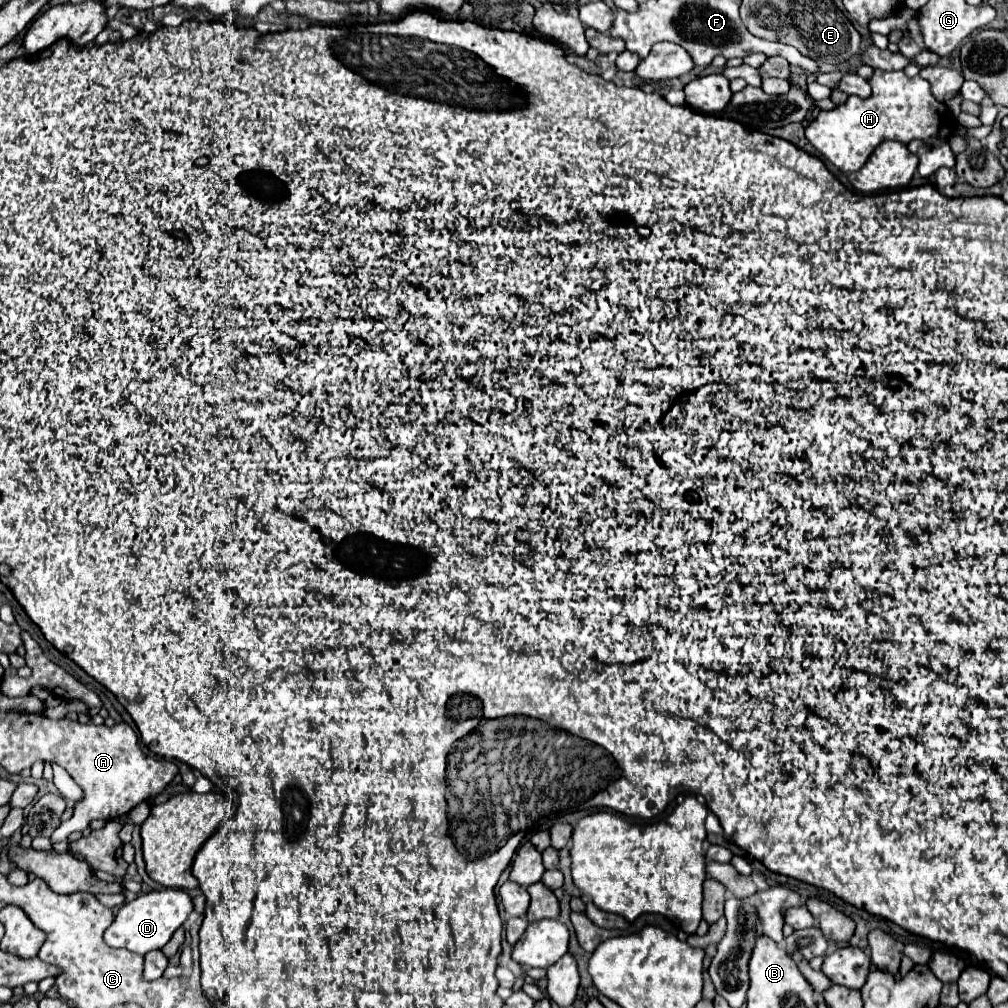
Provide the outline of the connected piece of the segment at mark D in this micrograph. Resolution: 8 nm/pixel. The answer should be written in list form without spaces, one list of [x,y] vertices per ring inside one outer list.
[[[162,889],[162,891],[150,891],[144,895],[138,895],[134,901],[124,903],[114,919],[114,923],[106,929],[104,941],[110,947],[124,947],[128,951],[146,955],[148,951],[162,949],[176,929],[180,929],[188,915],[194,911],[192,897],[184,889]]]

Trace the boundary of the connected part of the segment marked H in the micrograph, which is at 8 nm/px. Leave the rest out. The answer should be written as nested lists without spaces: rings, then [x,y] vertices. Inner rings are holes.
[[[876,69],[870,87],[870,99],[850,95],[848,101],[834,111],[820,111],[818,119],[806,127],[806,139],[840,171],[858,171],[882,141],[894,139],[906,145],[912,139],[928,139],[934,135],[948,137],[952,133],[954,119],[948,107],[930,95],[930,85],[920,75],[906,77],[904,71]]]

